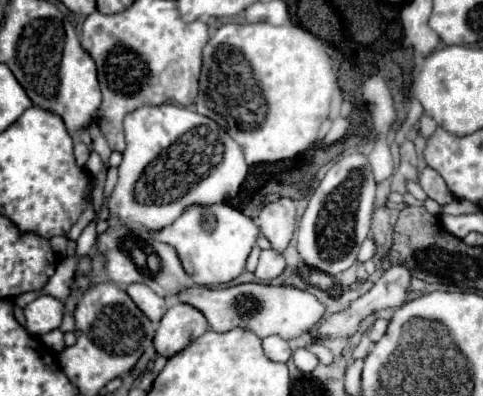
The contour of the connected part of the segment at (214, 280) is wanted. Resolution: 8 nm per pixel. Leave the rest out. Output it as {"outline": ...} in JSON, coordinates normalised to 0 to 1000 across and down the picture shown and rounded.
{"outline":[[[458,510],[441,520],[391,520],[391,530],[383,530],[383,540],[375,540],[375,551],[358,566],[313,591],[329,611],[342,611],[366,631],[375,672],[400,717],[449,722],[478,712],[507,682],[507,657],[536,596],[536,576],[499,530]]]}

